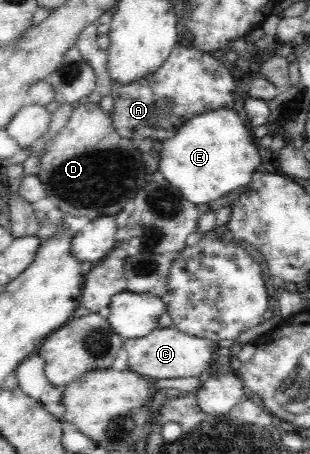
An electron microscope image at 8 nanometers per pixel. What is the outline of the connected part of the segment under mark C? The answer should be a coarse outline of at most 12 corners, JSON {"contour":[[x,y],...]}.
{"contour":[[156,328],[122,344],[152,383],[213,370],[213,342]]}

